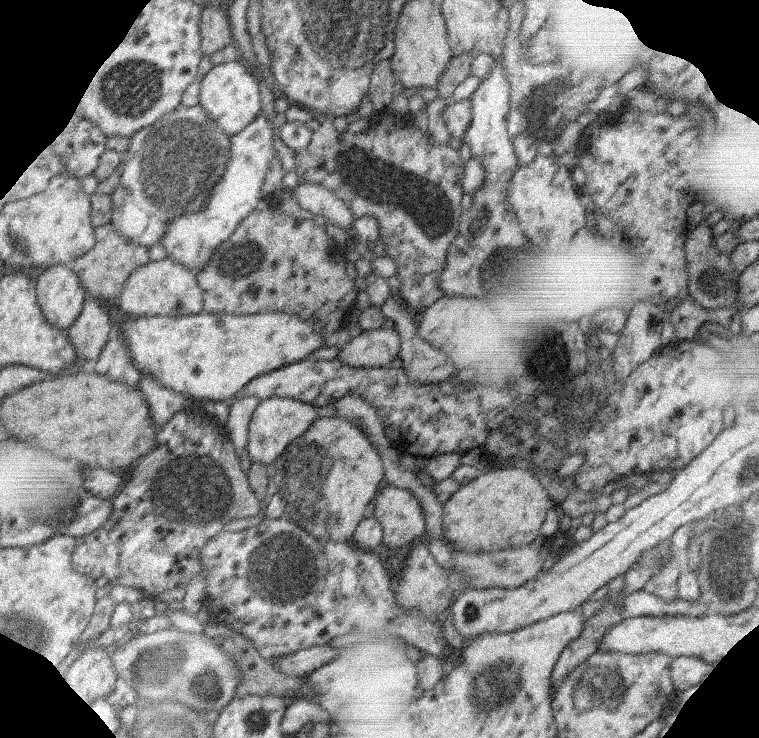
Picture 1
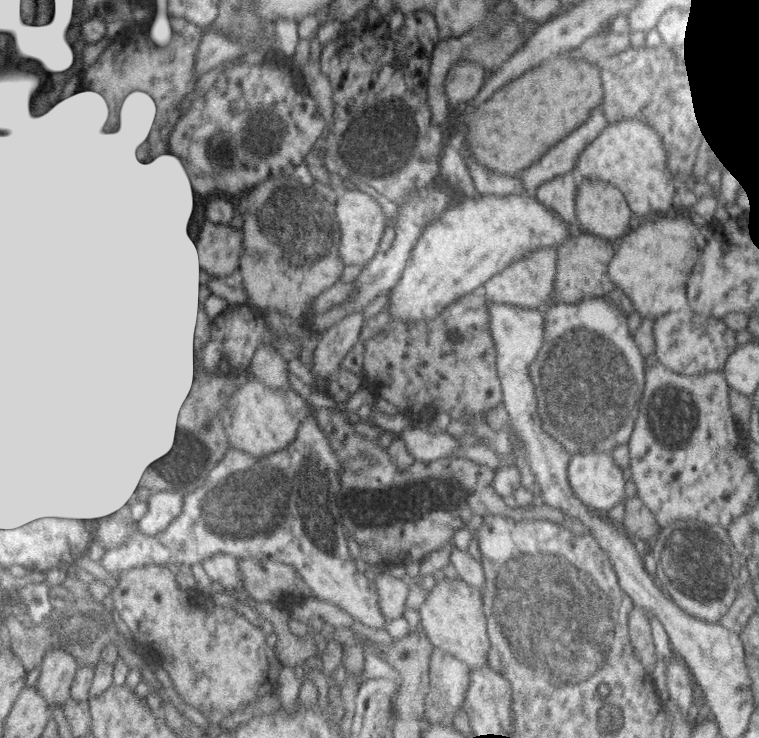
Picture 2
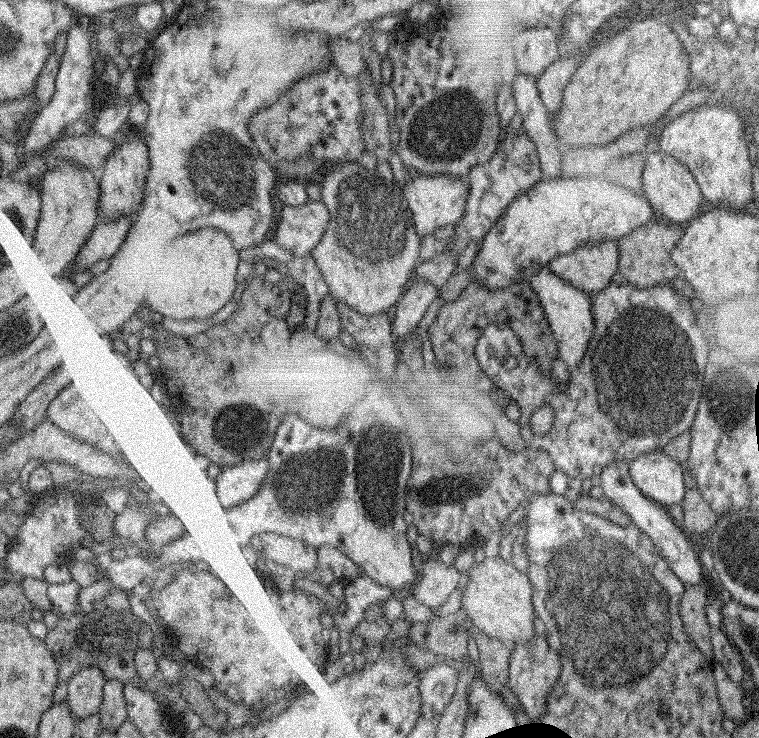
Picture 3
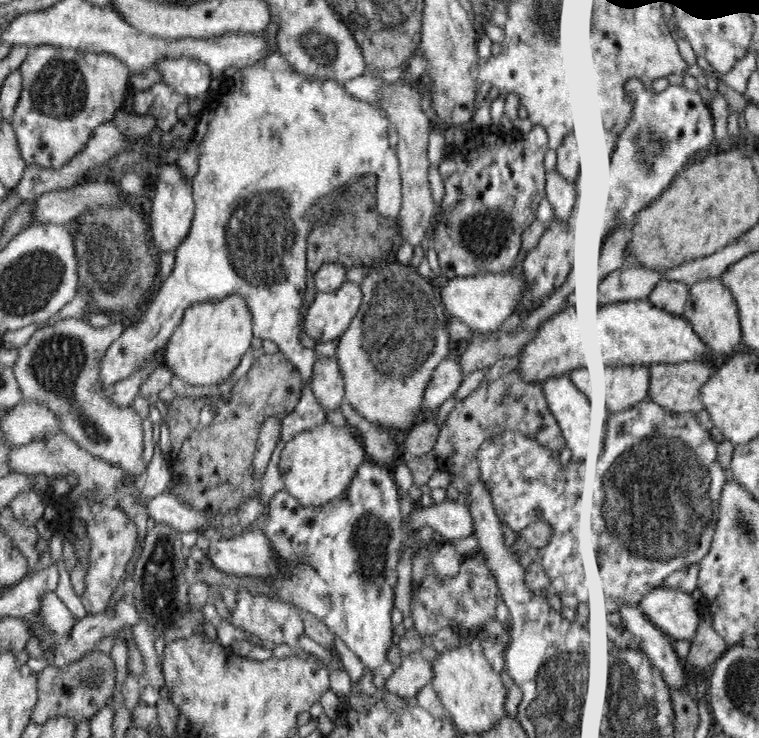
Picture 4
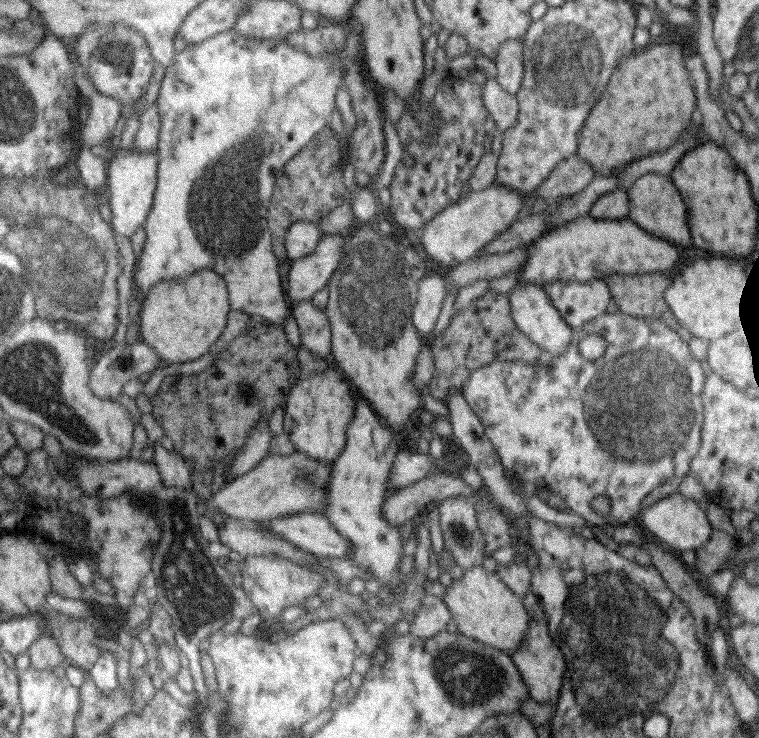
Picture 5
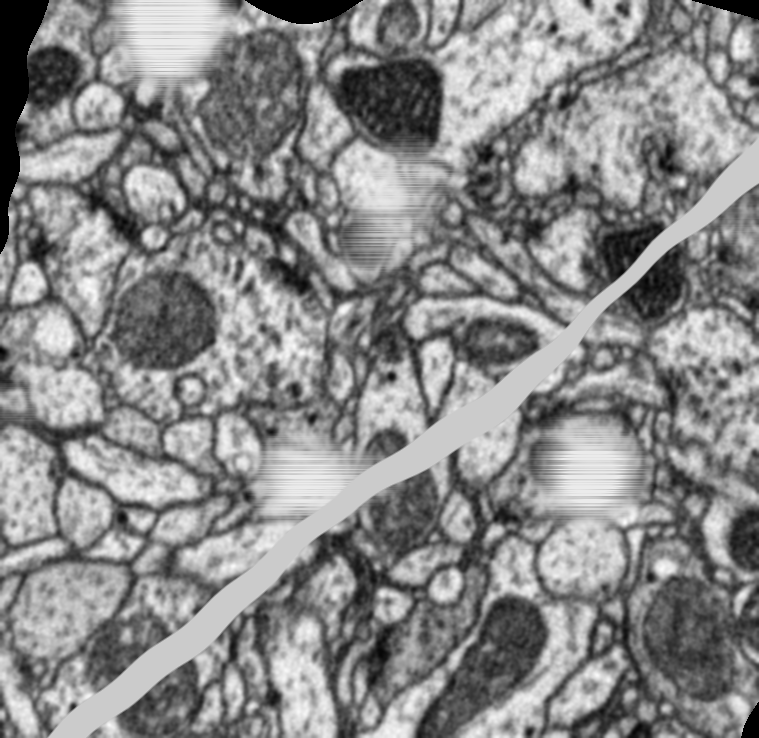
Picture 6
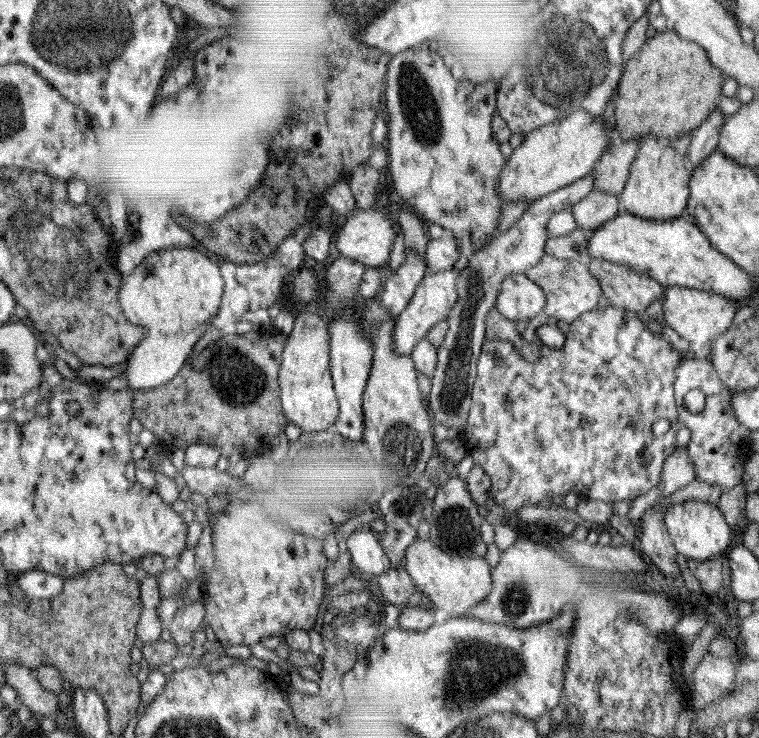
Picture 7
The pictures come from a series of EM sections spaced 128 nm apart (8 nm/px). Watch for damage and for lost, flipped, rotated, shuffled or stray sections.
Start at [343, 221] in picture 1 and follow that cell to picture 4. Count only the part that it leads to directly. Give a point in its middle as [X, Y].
[451, 520]

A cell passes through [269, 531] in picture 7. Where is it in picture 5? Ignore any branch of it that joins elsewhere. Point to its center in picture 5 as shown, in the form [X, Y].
[272, 584]

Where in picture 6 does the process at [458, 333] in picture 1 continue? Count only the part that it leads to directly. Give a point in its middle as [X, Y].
[489, 439]

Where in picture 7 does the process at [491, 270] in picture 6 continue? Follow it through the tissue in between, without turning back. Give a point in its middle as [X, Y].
[368, 555]

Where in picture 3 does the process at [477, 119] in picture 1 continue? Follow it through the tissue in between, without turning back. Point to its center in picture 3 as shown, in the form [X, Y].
[347, 488]

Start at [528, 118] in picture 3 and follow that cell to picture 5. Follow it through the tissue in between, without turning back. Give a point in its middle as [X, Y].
[503, 107]

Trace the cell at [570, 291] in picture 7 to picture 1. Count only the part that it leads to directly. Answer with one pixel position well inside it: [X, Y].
[166, 286]

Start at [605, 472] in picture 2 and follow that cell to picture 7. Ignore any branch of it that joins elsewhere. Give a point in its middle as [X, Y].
[698, 530]

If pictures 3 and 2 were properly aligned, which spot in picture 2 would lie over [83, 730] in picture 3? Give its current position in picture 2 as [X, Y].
[45, 731]

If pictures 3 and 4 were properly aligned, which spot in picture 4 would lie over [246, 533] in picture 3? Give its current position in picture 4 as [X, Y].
[229, 607]

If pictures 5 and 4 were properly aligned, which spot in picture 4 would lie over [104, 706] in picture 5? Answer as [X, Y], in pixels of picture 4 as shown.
[53, 702]

